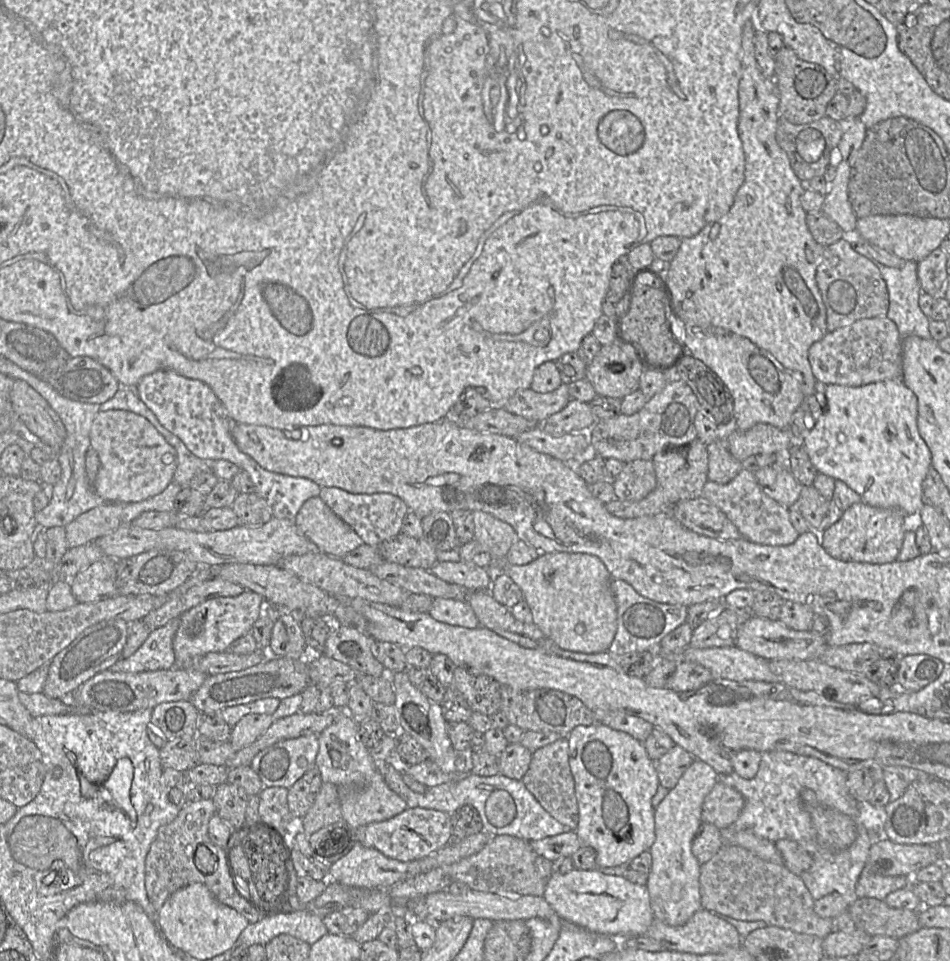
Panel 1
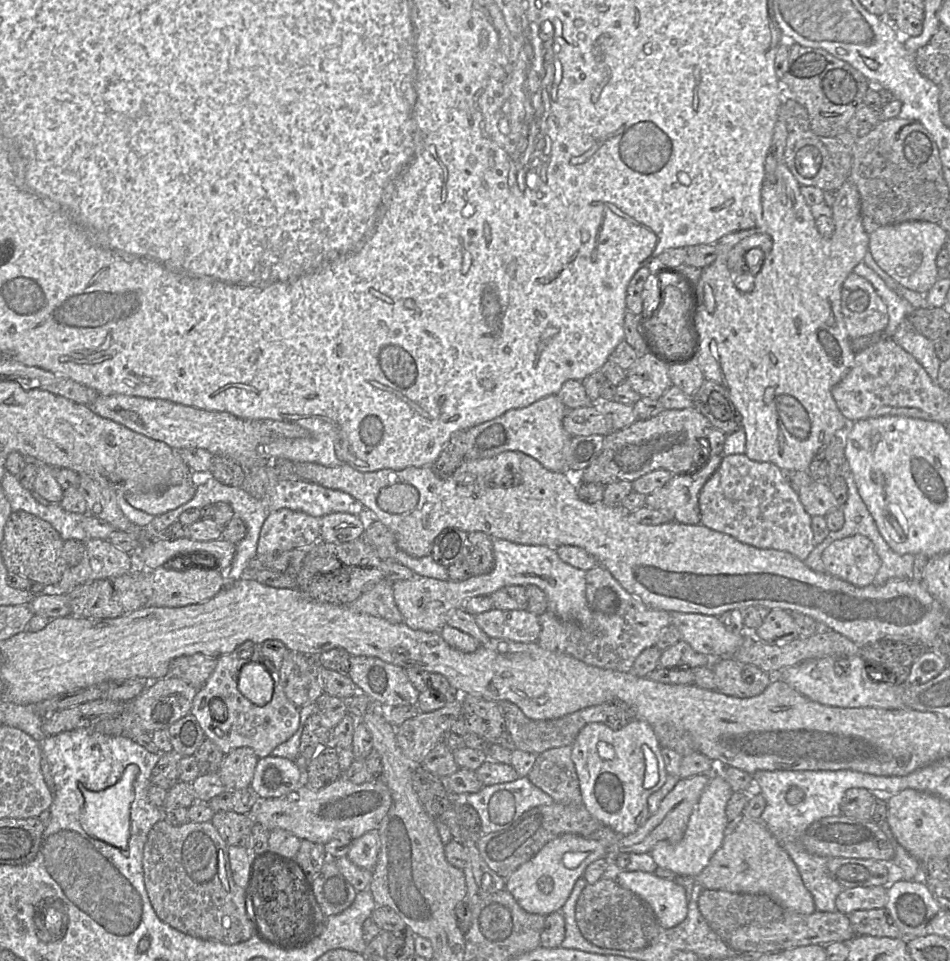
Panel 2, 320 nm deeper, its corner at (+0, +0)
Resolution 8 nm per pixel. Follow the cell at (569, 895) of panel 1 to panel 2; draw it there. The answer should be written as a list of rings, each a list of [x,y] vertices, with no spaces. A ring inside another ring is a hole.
[[[622,871],[616,882],[640,896],[664,930],[677,926],[687,916],[686,891],[672,880],[643,871]]]

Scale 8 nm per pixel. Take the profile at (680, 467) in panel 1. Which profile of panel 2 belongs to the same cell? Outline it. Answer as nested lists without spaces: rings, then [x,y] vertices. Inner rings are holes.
[[[707,455],[707,463],[693,473],[674,475],[665,485],[648,494],[645,505],[670,515],[671,521],[695,525],[700,523],[699,493],[717,470],[721,455]]]

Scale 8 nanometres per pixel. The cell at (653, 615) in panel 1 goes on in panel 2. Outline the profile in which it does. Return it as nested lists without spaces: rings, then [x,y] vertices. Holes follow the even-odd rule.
[[[600,565],[588,570],[585,578],[586,599],[596,622],[596,630],[588,631],[574,621],[560,619],[552,612],[545,611],[539,615],[541,632],[536,642],[543,649],[571,655],[588,665],[619,672],[631,672],[638,655],[644,649],[654,646],[660,632],[670,625],[670,613],[647,607],[628,593],[612,574]]]

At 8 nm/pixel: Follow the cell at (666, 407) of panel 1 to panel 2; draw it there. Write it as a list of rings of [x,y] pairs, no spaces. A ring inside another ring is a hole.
[[[694,406],[684,409],[663,410],[648,419],[637,419],[631,425],[604,436],[603,448],[599,456],[576,476],[577,482],[599,483],[603,486],[618,482],[632,482],[657,469],[665,469],[674,475],[693,473],[707,463],[709,444],[707,436],[713,428],[710,421]]]

